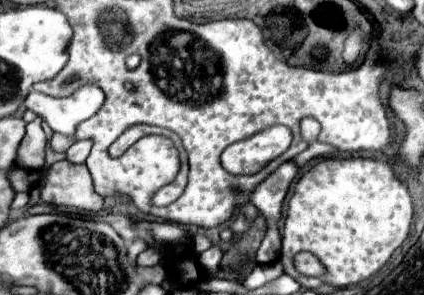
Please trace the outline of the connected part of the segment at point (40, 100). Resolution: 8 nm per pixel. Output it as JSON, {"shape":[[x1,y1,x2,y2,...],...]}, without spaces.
{"shape":[[83,85,69,97,49,97,31,91,25,99,27,109,43,117,49,127,63,135,73,135,77,125,93,117,103,105,103,91,97,85]]}

